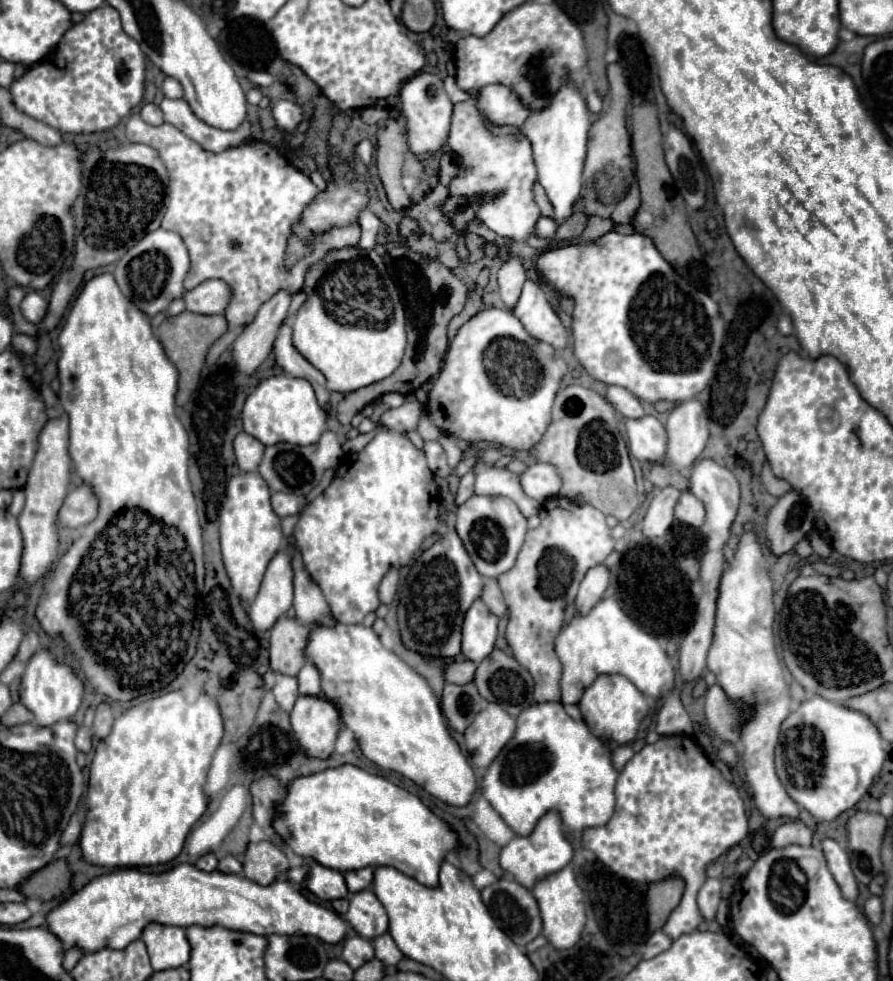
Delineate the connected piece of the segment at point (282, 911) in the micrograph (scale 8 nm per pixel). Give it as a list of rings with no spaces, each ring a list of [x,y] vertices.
[[[180,864],[168,872],[162,874],[146,874],[140,872],[138,868],[124,868],[124,870],[114,870],[110,874],[102,874],[98,878],[92,878],[84,888],[74,892],[68,900],[60,902],[56,908],[52,908],[46,916],[46,928],[62,942],[64,950],[70,948],[80,948],[84,954],[94,954],[98,950],[110,948],[110,950],[122,950],[130,942],[138,940],[144,926],[150,922],[158,924],[168,924],[168,926],[222,926],[228,930],[238,930],[238,932],[250,932],[250,934],[312,934],[322,938],[324,942],[336,944],[340,942],[346,932],[348,924],[332,910],[322,908],[320,904],[308,900],[300,890],[294,890],[284,878],[260,886],[244,876],[238,874],[224,874],[224,872],[204,872],[198,870],[192,864]]]

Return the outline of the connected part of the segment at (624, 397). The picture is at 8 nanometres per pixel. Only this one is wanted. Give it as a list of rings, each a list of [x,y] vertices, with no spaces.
[[[608,384],[606,386],[606,400],[612,402],[612,406],[626,418],[642,418],[644,416],[644,408],[642,408],[640,400],[622,386]]]

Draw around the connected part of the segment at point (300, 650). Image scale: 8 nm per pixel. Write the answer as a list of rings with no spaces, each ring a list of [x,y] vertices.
[[[280,618],[270,630],[270,668],[274,672],[296,676],[304,666],[304,648],[308,628],[294,618]]]

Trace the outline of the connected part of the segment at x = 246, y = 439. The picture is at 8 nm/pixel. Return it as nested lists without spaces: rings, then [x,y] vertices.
[[[240,432],[234,440],[234,452],[236,452],[236,460],[242,472],[256,472],[258,464],[264,456],[264,444],[260,440],[256,440],[254,436]]]

